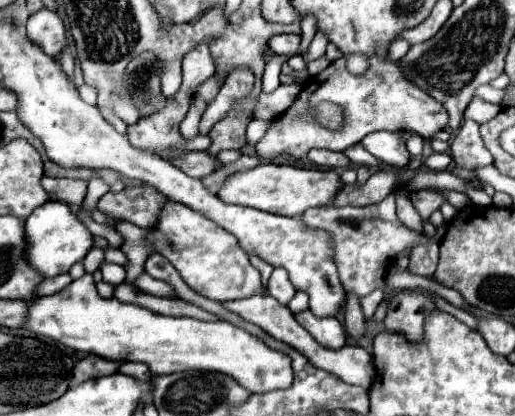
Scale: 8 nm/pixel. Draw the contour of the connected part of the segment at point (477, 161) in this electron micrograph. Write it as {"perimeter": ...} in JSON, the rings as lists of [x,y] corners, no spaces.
{"perimeter":[[[465,120],[461,124],[461,130],[457,132],[455,140],[451,142],[451,156],[453,156],[455,166],[465,168],[465,170],[475,170],[479,166],[491,164],[491,154],[483,146],[477,122]]]}

